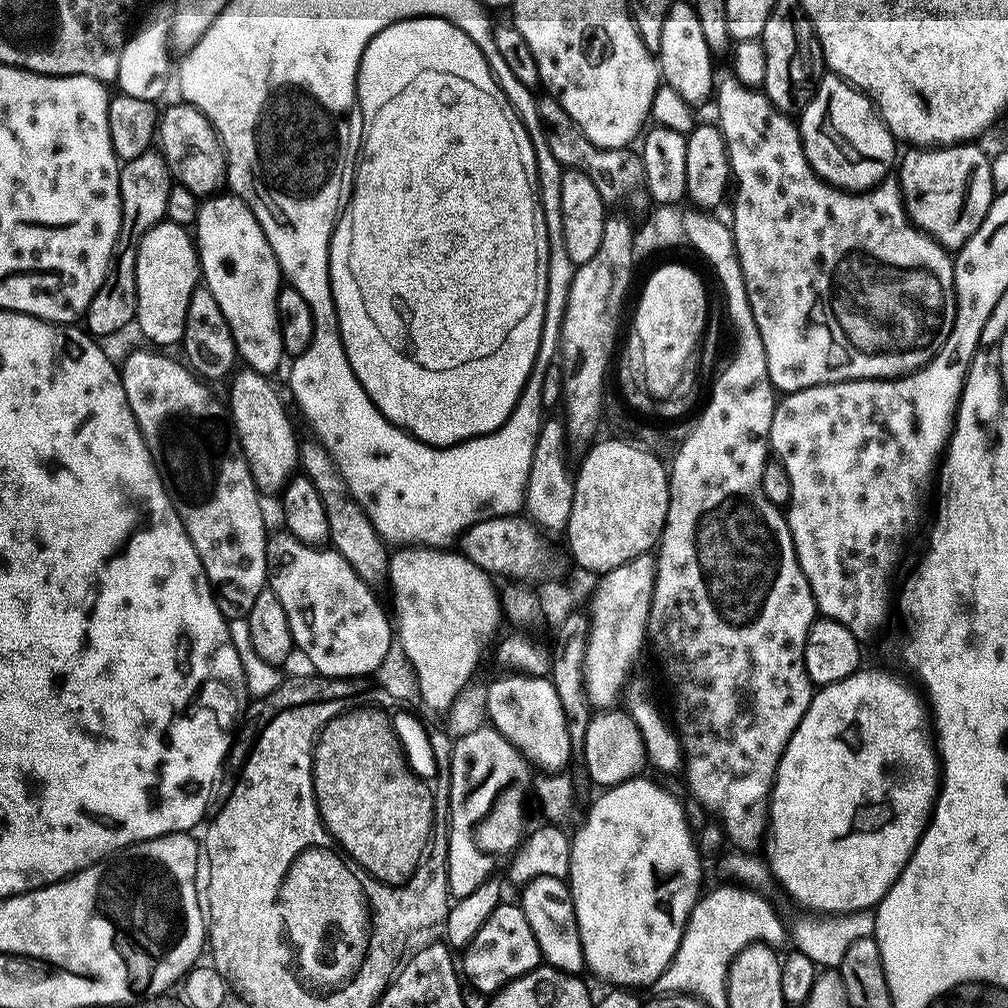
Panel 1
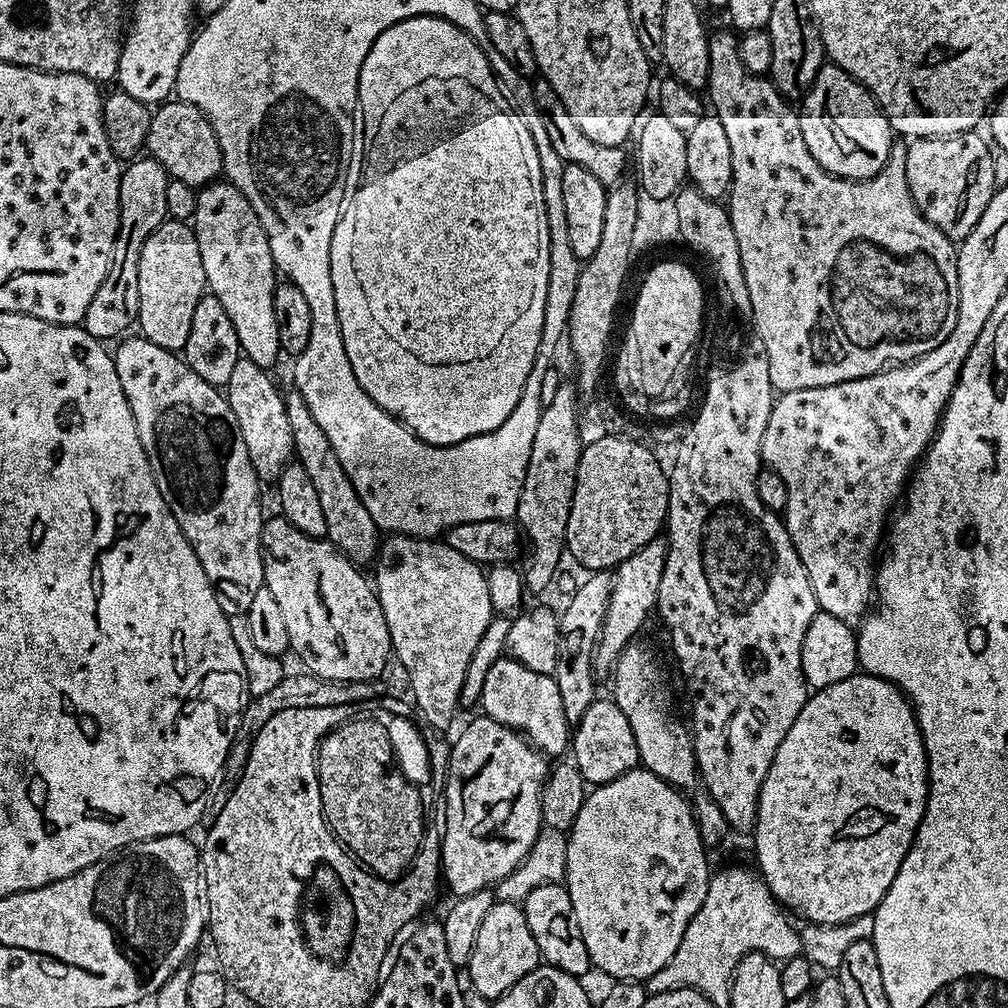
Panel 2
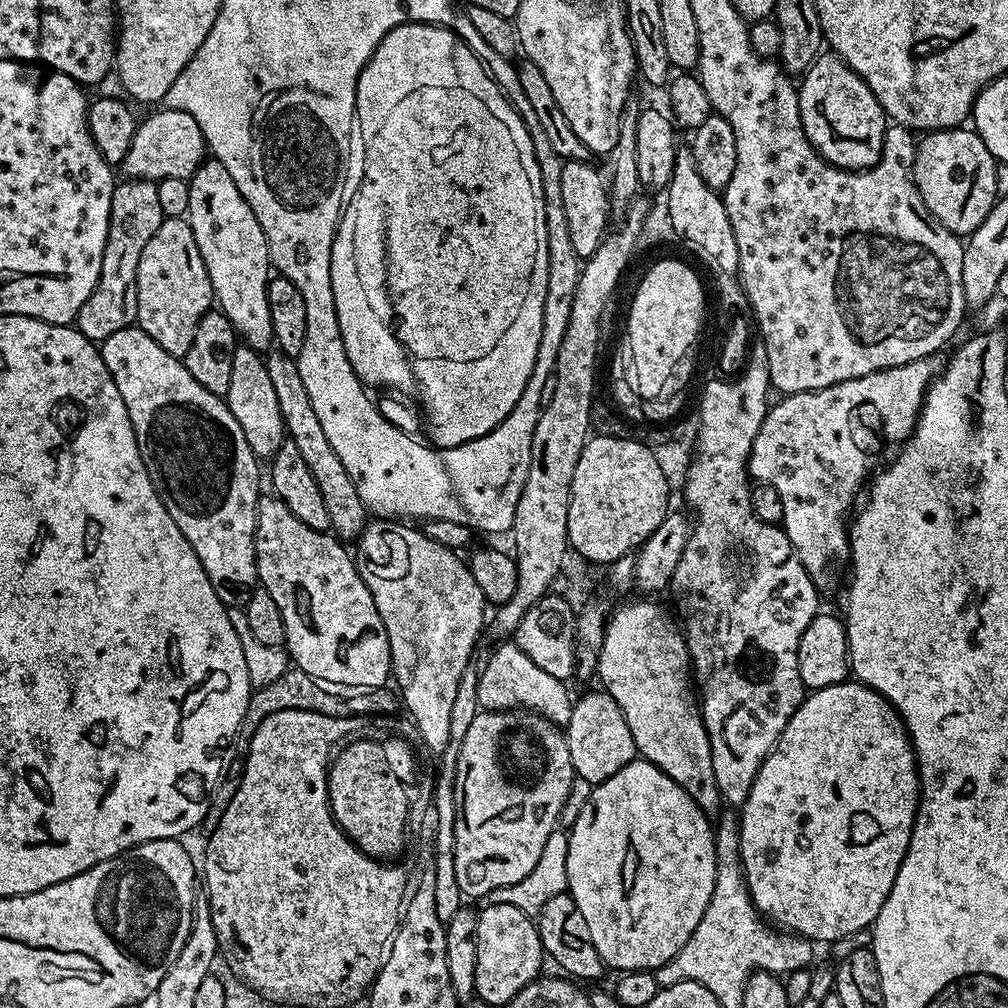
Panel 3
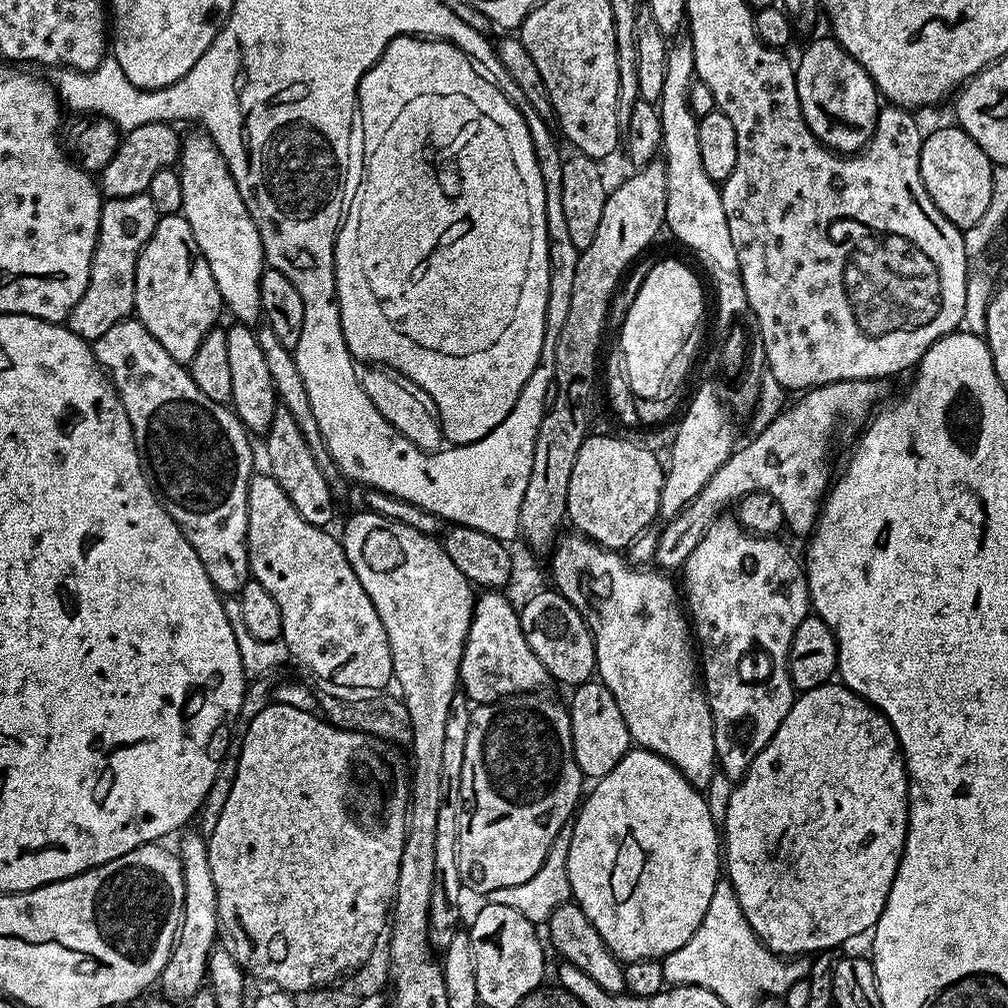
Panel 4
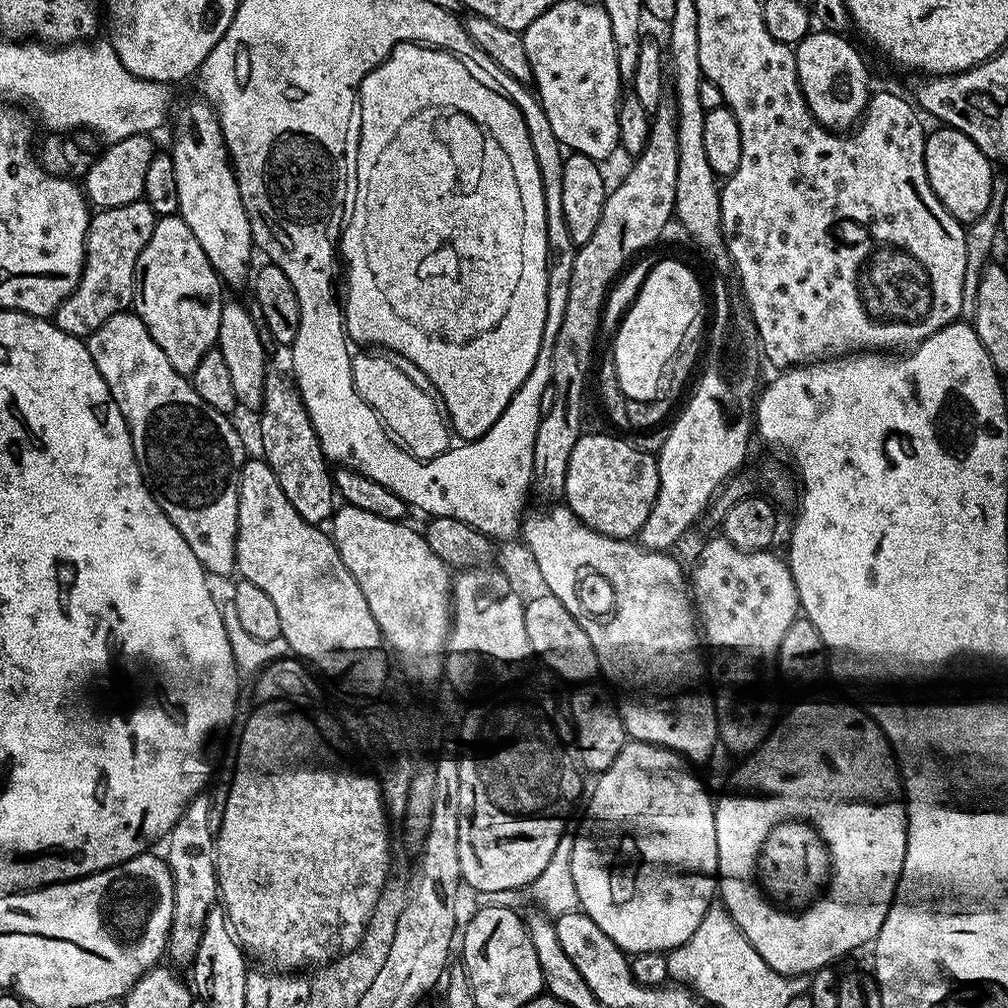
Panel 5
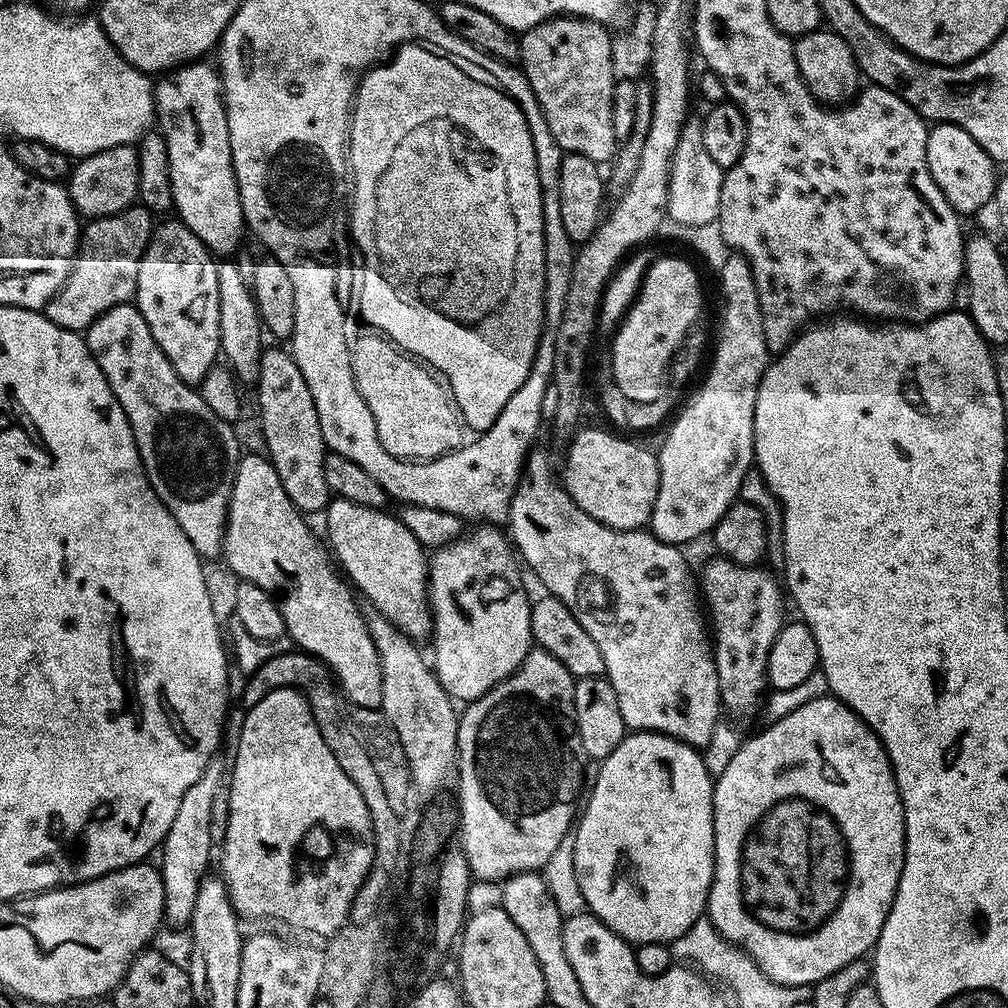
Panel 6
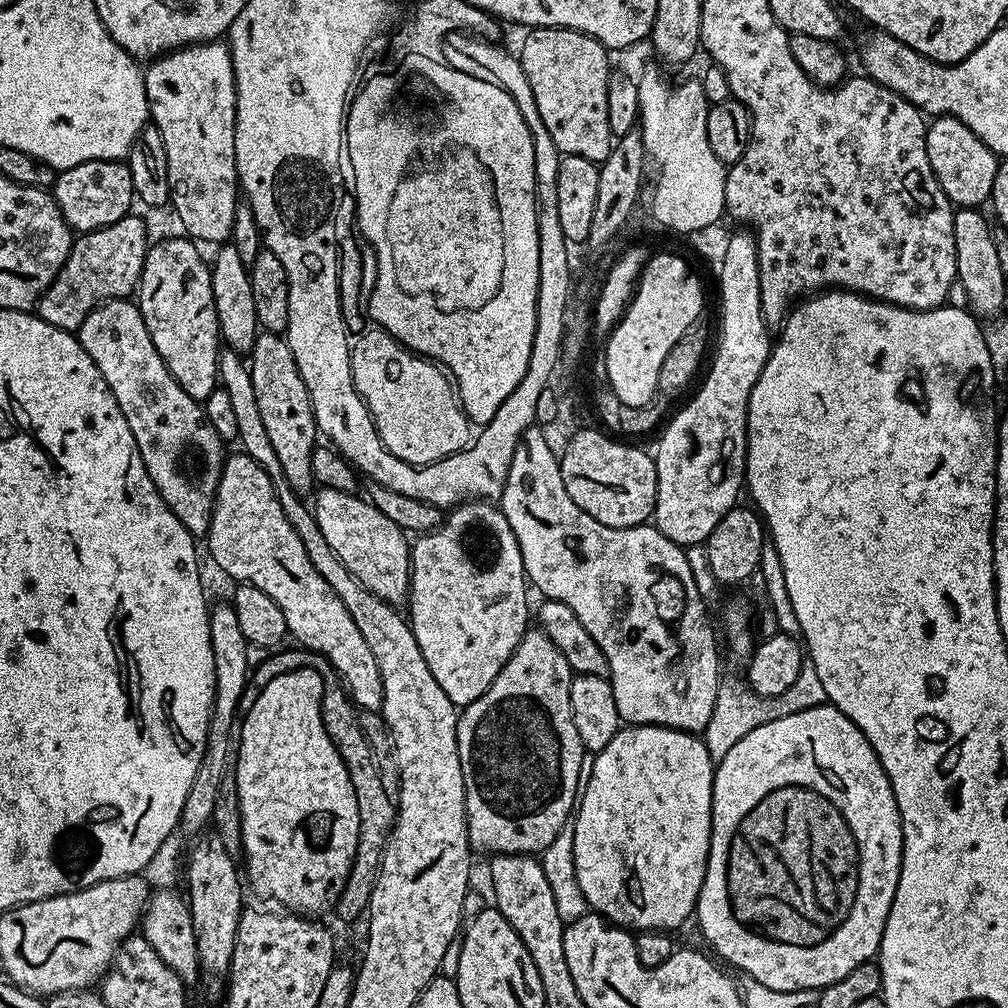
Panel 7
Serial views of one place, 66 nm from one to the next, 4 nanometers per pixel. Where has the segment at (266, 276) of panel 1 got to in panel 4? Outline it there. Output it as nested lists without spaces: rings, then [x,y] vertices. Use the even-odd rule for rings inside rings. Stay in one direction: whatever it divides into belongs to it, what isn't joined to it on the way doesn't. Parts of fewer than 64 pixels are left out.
[[[195,130],[185,135],[180,149],[178,171],[182,182],[182,215],[190,222],[190,230],[194,230],[194,242],[198,242],[198,250],[206,258],[210,266],[210,274],[214,274],[214,282],[220,291],[220,298],[225,309],[236,315],[241,324],[255,325],[260,320],[260,276],[264,273],[264,243],[258,234],[258,226],[254,226],[254,218],[246,210],[246,202],[238,190],[238,186],[228,169],[226,158],[218,150],[218,146],[203,130]]]

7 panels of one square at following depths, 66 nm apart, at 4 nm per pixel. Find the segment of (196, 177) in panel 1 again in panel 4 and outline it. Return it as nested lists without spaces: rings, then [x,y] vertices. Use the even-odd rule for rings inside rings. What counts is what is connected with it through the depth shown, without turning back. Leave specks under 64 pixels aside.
[[[162,123],[138,126],[133,132],[124,132],[117,152],[98,173],[101,193],[108,198],[126,198],[139,192],[147,192],[158,170],[172,168],[179,161],[182,136],[175,130],[171,123]]]

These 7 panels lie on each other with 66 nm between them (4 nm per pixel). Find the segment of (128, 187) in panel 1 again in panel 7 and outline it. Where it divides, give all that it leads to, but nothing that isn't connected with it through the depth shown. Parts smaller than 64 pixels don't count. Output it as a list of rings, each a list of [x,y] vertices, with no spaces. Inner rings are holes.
[[[136,215],[123,216],[118,218],[118,222],[110,222],[110,226],[102,226],[93,232],[79,233],[73,239],[70,254],[58,270],[54,282],[50,282],[50,286],[36,301],[34,305],[35,315],[50,322],[50,326],[58,326],[62,330],[75,333],[99,304],[105,304],[107,300],[123,300],[131,297],[137,291],[144,259],[150,247],[148,228],[144,225],[143,218]]]

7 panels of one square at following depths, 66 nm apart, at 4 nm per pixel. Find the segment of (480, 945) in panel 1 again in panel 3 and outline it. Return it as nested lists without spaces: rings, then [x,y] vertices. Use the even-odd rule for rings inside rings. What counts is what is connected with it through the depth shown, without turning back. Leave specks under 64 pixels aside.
[[[485,903],[476,918],[476,995],[494,1006],[507,1006],[530,981],[541,975],[546,953],[537,921],[518,906]]]

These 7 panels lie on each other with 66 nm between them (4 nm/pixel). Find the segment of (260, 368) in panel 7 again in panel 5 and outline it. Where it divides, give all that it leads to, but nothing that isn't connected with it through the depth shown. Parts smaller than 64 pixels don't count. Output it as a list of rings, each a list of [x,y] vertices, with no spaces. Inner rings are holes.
[[[269,370],[266,374],[264,402],[258,409],[260,448],[264,451],[261,452],[262,458],[270,470],[274,470],[278,486],[282,486],[286,498],[290,498],[290,506],[294,506],[294,510],[298,510],[306,522],[324,526],[331,521],[338,507],[333,473],[318,442],[318,434],[310,422],[310,414],[300,397],[300,387],[287,371],[284,372]]]

